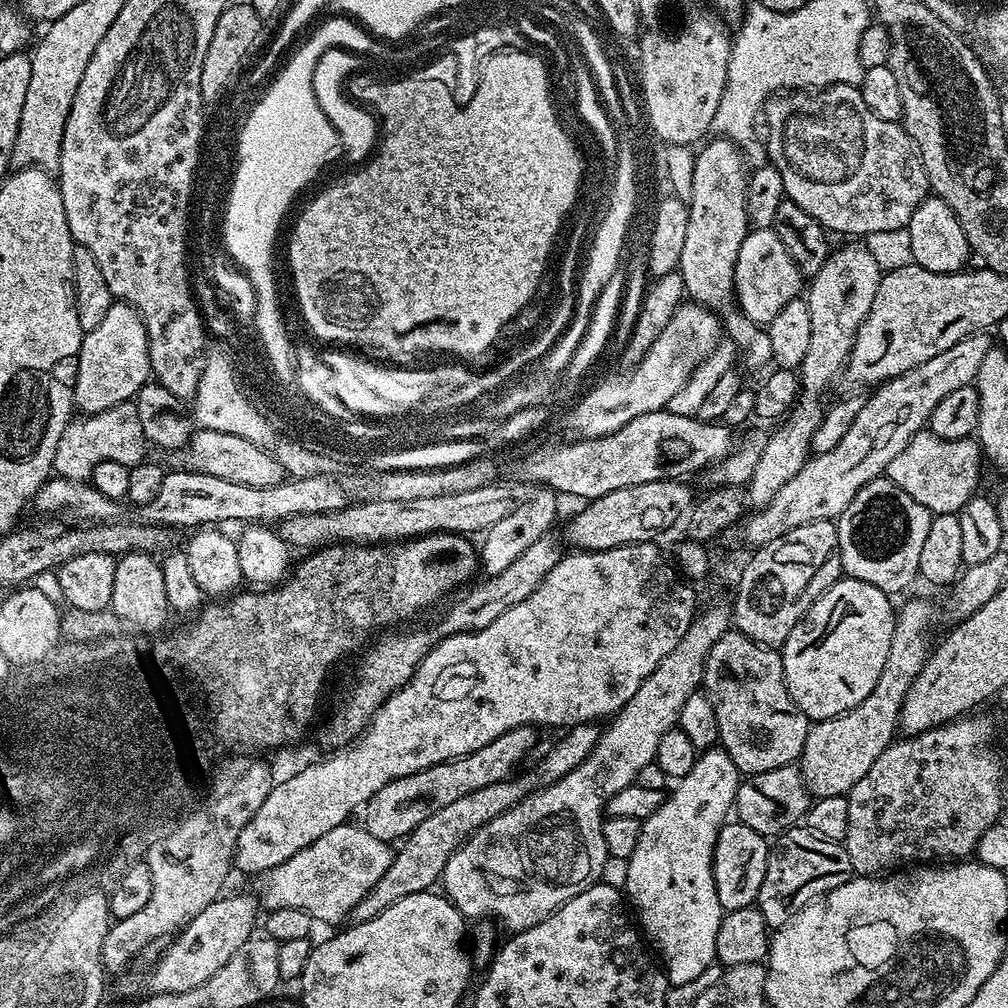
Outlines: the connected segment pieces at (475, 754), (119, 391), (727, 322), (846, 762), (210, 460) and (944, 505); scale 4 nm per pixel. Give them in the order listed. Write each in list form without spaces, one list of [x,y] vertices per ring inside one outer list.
[[[532,726],[506,730],[502,738],[494,738],[494,742],[482,746],[482,750],[474,750],[457,760],[447,760],[445,764],[406,774],[406,778],[386,782],[386,786],[382,786],[382,790],[378,790],[378,794],[374,794],[363,809],[363,827],[379,840],[403,841],[423,820],[430,818],[434,810],[442,810],[442,806],[450,806],[450,802],[463,798],[465,794],[474,794],[474,790],[482,790],[482,786],[509,779],[517,771],[516,763],[535,746],[536,732],[537,729]]]
[[[114,302],[99,326],[84,333],[80,347],[74,404],[81,413],[91,414],[127,404],[152,376],[148,335],[144,320],[130,304]]]
[[[723,138],[711,140],[710,144],[703,145],[705,148],[701,152],[695,153],[692,192],[686,198],[686,243],[682,246],[678,271],[682,274],[685,293],[695,303],[703,304],[720,317],[727,339],[738,349],[739,363],[756,372],[759,368],[767,369],[773,363],[770,338],[761,325],[755,324],[740,311],[734,282],[738,250],[742,250],[742,242],[750,231],[746,210],[750,172],[740,149],[732,141]]]
[[[908,600],[901,608],[899,605],[896,612],[894,638],[890,642],[890,654],[886,654],[886,666],[882,666],[882,674],[874,690],[870,690],[870,694],[866,694],[864,701],[854,706],[854,710],[843,712],[834,718],[817,720],[809,727],[806,734],[806,746],[800,755],[798,767],[804,776],[804,784],[813,797],[842,796],[848,793],[858,782],[858,778],[862,778],[862,774],[866,774],[866,770],[870,770],[870,766],[874,766],[874,762],[878,762],[880,755],[897,739],[902,702],[914,678],[918,678],[922,666],[928,661],[930,655],[928,631],[932,628],[931,620],[932,604],[928,600]]]
[[[200,428],[193,431],[186,447],[179,453],[181,469],[202,474],[214,474],[214,478],[226,478],[226,482],[238,482],[246,486],[274,486],[285,479],[284,468],[277,457],[259,448],[238,434],[222,434],[222,430]]]
[[[930,430],[916,432],[902,446],[902,450],[888,463],[886,475],[898,490],[906,490],[914,502],[926,506],[933,514],[941,516],[959,513],[970,497],[977,495],[980,484],[980,441],[975,438],[947,440],[938,438]]]

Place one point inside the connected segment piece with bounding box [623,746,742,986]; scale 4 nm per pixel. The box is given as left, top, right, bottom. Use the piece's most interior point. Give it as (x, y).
(669, 878)

